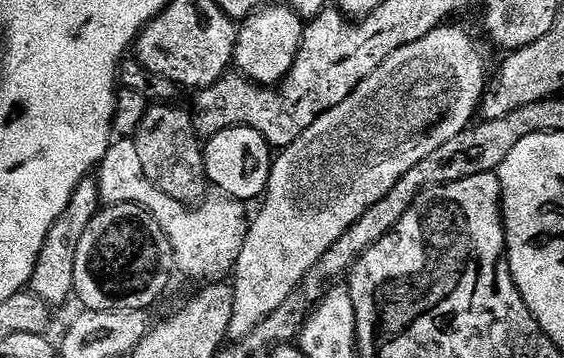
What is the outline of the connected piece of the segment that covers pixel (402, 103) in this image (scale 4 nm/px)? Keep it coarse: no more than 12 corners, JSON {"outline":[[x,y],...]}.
{"outline":[[464,28],[392,53],[277,152],[229,338],[475,122]]}

